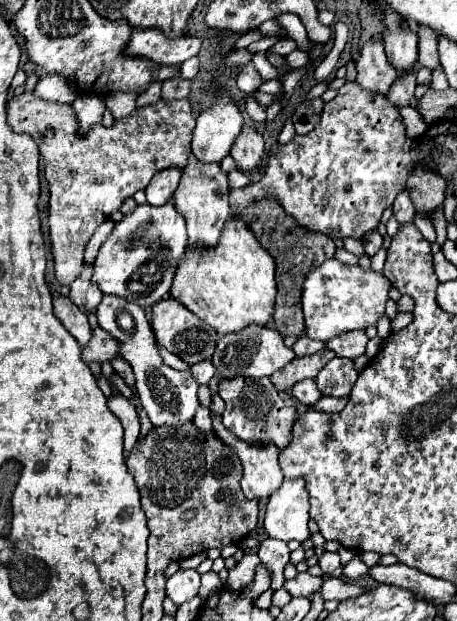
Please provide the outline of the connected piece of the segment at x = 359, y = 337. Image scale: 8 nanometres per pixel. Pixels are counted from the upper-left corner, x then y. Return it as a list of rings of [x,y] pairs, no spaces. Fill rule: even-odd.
[[[351,331],[345,335],[339,335],[335,339],[331,339],[327,343],[329,349],[333,349],[339,357],[347,357],[347,359],[357,359],[359,355],[365,353],[365,345],[367,345],[367,335],[365,331]]]

